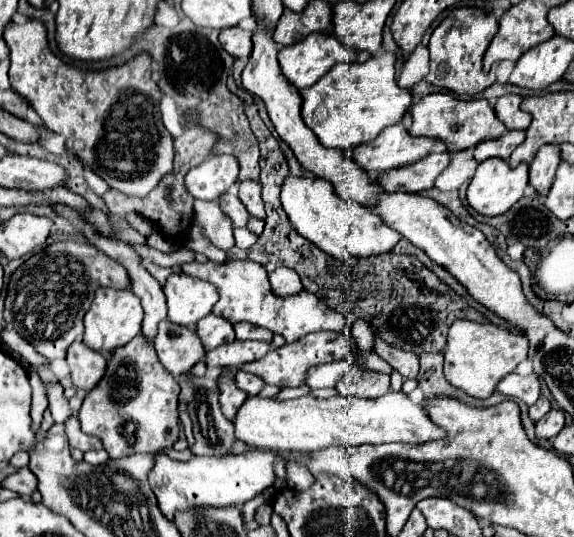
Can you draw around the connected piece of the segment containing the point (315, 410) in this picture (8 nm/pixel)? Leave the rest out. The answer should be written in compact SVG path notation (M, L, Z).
M388 392L382 398L314 398L302 396L294 400L276 400L262 396L248 396L234 416L234 436L254 448L274 450L322 450L328 446L358 446L358 444L384 444L408 442L422 444L428 440L444 438L444 430L430 422L420 404L412 404L406 394Z

